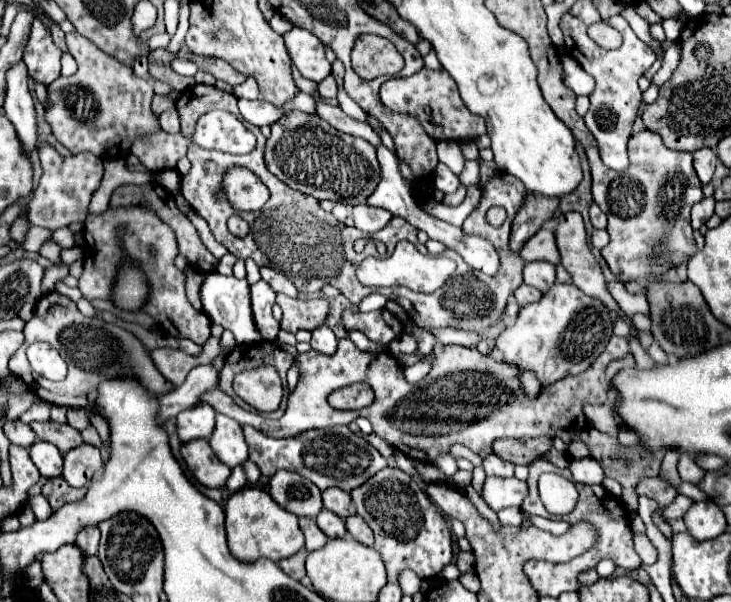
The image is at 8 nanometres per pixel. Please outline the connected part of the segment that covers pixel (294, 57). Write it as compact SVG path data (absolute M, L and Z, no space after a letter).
M293 27L289 33L283 35L291 61L299 69L305 79L321 83L327 75L331 75L331 63L327 61L323 43L313 37L313 33Z

